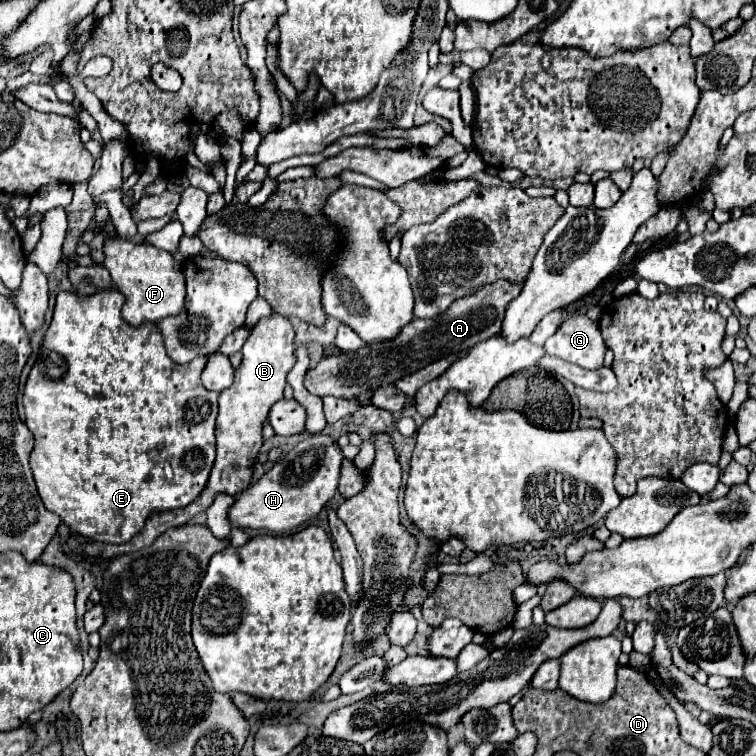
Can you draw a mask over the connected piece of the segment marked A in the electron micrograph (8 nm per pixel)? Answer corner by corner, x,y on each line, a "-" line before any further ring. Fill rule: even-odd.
496,280
496,284
488,284
478,288
472,296
464,296
450,304
450,308
436,318
414,318
408,326
402,328
400,336
392,342
364,346
354,354
340,356
324,356
314,370
306,372
306,388
316,396
340,396
340,398
356,398
366,388
388,386
402,376
408,376
416,370
422,370
434,360
444,356
462,354
472,346
480,344
496,336
502,328
504,310
510,300
520,294
522,286
506,280

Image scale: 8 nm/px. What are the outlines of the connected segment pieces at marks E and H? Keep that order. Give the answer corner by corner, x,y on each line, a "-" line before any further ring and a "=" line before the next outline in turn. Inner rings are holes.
104,290
92,296
84,296
84,298
74,292
60,292
56,298
56,308
54,308
50,328
44,336
38,360
28,374
28,380
24,386
24,398
22,398
24,412
26,412
26,426
32,430
34,440
36,440
34,450
30,454
30,468
32,468
32,474
38,486
38,494
44,506
52,510
54,514
58,514
62,522
68,528
72,528
74,532
90,540
108,542
108,544
128,542
132,536
140,532
140,528
144,526
146,518
152,512
168,512
168,510
184,508
190,502
194,502
208,482
208,476
214,464
214,454
216,454
214,428
216,428
216,416
218,416
218,394
206,390
200,382
200,374
204,370
204,364
208,362
208,356
200,356
188,364
176,364
174,360
168,358
164,350
164,342
162,342
162,334
158,326
156,324
142,324
138,328
128,326
120,316
122,304
124,304
124,294
118,290
-
168,458
174,468
172,480
166,480
162,474
162,466
=
310,434
280,458
256,484
238,494
228,518
242,530
268,530
274,534
292,532
302,522
318,516
338,488
342,468
342,448
330,434

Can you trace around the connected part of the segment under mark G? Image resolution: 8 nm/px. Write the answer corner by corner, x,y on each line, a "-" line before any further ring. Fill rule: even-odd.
568,316
544,344
548,354
582,368
600,368
604,364
606,344
598,322
588,316

